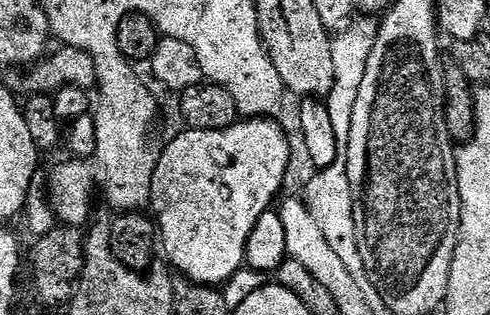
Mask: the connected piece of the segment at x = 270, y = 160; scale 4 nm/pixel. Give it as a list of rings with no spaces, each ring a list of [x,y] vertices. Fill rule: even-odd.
[[[243,118],[225,130],[187,128],[162,146],[152,178],[149,208],[158,235],[163,235],[161,252],[183,271],[180,273],[186,279],[197,284],[223,286],[239,267],[244,267],[249,234],[253,226],[257,226],[257,218],[276,203],[275,195],[291,164],[291,144],[277,121],[275,118]]]

